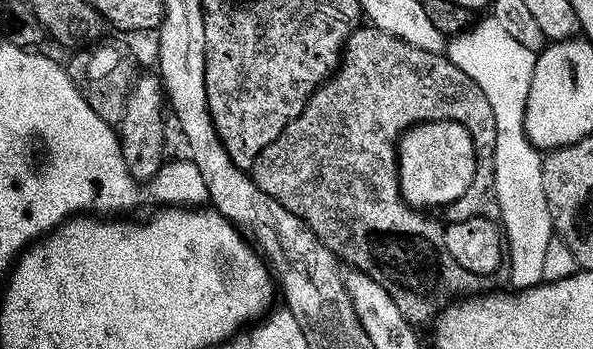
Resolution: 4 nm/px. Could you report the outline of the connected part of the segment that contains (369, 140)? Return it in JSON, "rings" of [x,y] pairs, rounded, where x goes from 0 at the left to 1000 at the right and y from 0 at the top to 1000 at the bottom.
{"rings":[[[624,66],[614,69],[614,74],[614,83],[605,83],[607,77],[594,80],[592,103],[587,106],[583,126],[578,132],[575,172],[565,206],[538,252],[524,264],[511,309],[477,367],[474,387],[467,387],[467,398],[460,398],[460,410],[447,418],[444,436],[430,450],[430,470],[422,476],[420,496],[432,536],[437,539],[437,550],[445,564],[455,564],[467,585],[476,587],[486,610],[503,622],[506,636],[516,645],[530,676],[538,682],[541,699],[565,728],[567,739],[577,742],[580,751],[585,745],[583,756],[590,768],[604,771],[607,782],[619,788],[622,799],[639,811],[649,834],[656,834],[656,851],[663,857],[663,868],[668,868],[669,885],[683,903],[686,920],[698,931],[710,931],[730,891],[723,857],[732,851],[735,834],[781,834],[789,822],[791,805],[794,805],[794,785],[752,719],[747,673],[749,648],[742,639],[739,645],[734,633],[725,633],[720,625],[725,619],[718,607],[693,596],[681,576],[681,564],[673,547],[673,501],[668,481],[669,387],[680,381],[683,364],[715,347],[771,347],[779,355],[794,381],[801,413],[803,447],[806,453],[804,493],[784,553],[759,587],[755,625],[761,633],[801,622],[831,628],[835,616],[831,602],[835,587],[835,355],[831,352],[831,318],[804,238],[798,235],[798,226],[793,226],[791,215],[784,212],[784,203],[777,203],[769,183],[764,183],[752,163],[752,155],[707,140],[707,135],[700,135],[661,97],[653,97],[649,89],[632,80]]]}

